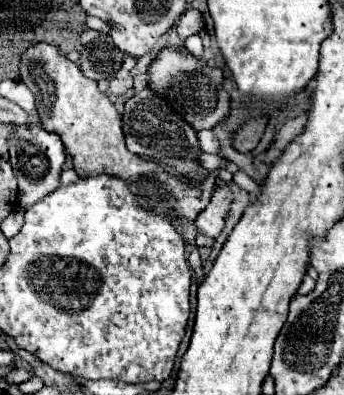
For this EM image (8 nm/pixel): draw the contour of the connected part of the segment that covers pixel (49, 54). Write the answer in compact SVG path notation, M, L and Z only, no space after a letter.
M33 43L21 53L19 67L21 67L21 81L35 95L41 127L61 137L67 153L73 157L75 171L85 177L107 173L125 179L131 191L141 201L141 205L155 209L165 217L169 217L171 211L177 211L181 221L185 223L185 233L183 233L185 243L195 243L197 231L193 227L193 221L211 199L217 171L207 175L201 191L179 183L171 173L167 173L157 163L133 155L125 147L125 137L121 131L121 115L115 111L109 97L97 89L97 81L83 75L79 63L73 63L65 55L61 55L59 47L49 43Z

